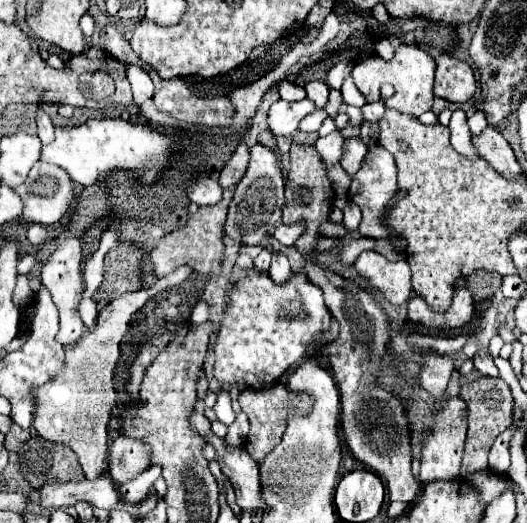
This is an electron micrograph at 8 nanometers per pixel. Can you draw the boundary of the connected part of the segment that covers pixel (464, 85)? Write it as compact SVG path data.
M449 55L437 57L435 95L451 103L467 103L477 91L473 69L467 61Z

